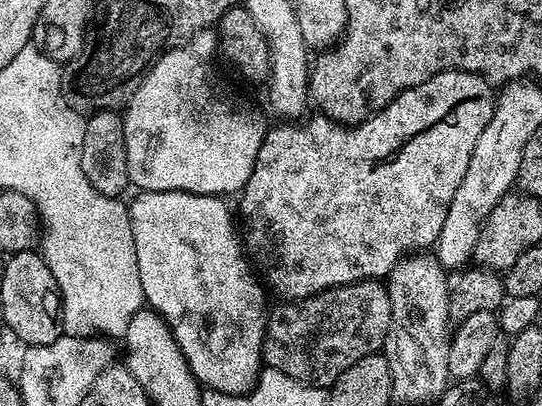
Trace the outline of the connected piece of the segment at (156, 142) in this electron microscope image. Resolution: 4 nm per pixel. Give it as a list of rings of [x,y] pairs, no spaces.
[[[194,37],[183,47],[171,46],[157,56],[125,108],[124,141],[130,182],[135,188],[230,197],[233,191],[234,194],[241,192],[248,177],[252,177],[256,153],[260,153],[260,145],[266,139],[268,123],[262,120],[260,112],[234,99],[226,99],[225,93],[210,83],[210,43],[198,38],[202,37]]]

